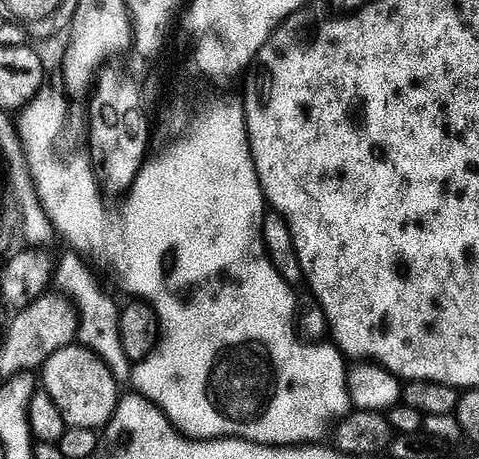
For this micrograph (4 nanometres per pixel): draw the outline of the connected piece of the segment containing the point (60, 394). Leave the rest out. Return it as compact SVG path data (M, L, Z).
M81 344L67 345L62 351L54 351L50 359L43 365L43 392L58 403L58 411L62 411L62 419L74 428L88 428L100 431L107 426L114 415L118 400L118 384L106 362Z

